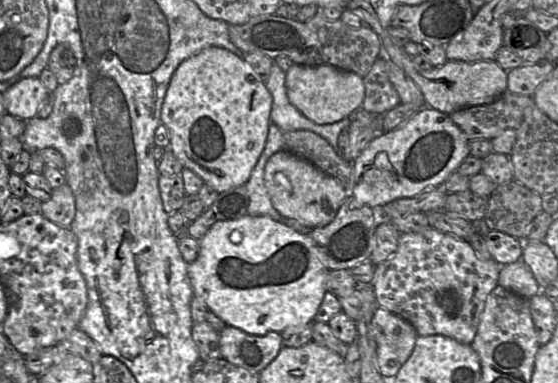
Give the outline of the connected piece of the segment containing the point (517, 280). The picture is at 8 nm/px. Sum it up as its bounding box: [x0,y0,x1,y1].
[498,259,541,298]

